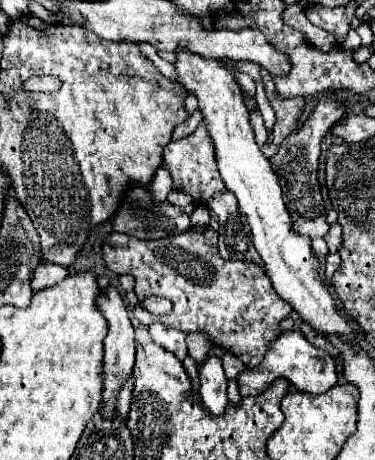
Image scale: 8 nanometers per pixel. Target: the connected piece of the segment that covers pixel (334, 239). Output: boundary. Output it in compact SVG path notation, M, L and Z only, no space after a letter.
M335 223L335 225L331 225L331 229L329 229L329 233L325 235L325 241L327 241L327 245L329 245L329 251L331 253L337 253L339 251L339 247L341 247L341 241L343 241L343 229L341 229L341 225L339 223Z

